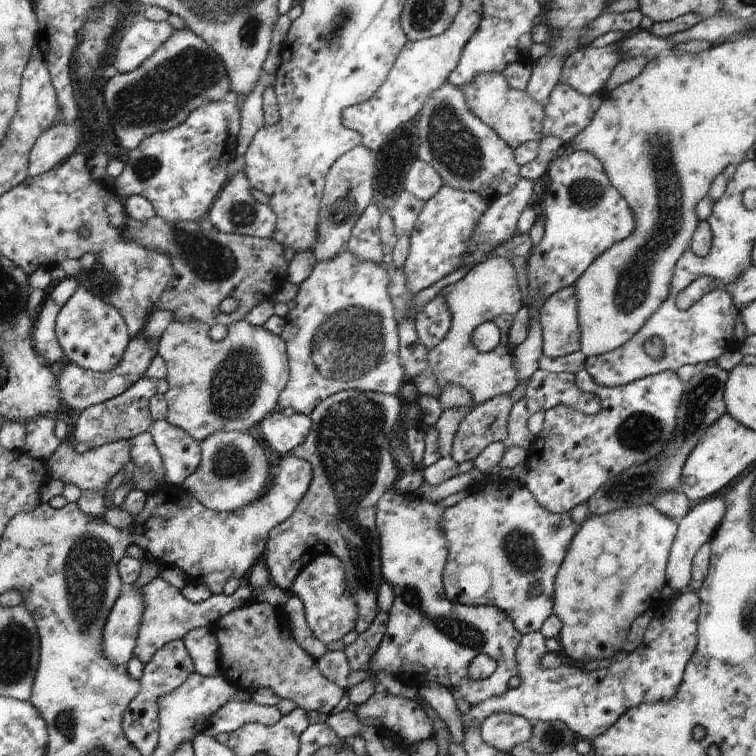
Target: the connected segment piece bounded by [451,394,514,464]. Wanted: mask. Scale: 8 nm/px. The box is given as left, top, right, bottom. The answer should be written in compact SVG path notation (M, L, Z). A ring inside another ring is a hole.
M506 394L470 408L456 431L452 460L464 464L473 461L489 444L508 442L507 420L513 404L510 394Z

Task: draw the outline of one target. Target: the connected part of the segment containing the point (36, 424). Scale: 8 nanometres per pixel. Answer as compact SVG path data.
M41 416L26 422L27 437L24 452L47 464L62 442L55 435L56 421L56 416Z

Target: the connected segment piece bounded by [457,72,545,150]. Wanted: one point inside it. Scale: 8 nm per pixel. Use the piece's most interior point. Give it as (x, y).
(516, 118)

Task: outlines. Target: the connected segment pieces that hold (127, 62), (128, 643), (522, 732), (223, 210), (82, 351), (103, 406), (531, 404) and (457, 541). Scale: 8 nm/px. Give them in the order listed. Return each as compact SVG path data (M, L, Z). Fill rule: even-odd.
M140 20L132 24L116 48L111 71L129 73L136 70L174 31L167 20L159 23Z
M130 586L116 599L104 623L101 652L113 665L122 666L133 657L141 623L143 597Z
M494 713L480 723L482 740L509 755L517 744L526 742L532 734L533 722L520 715Z
M244 170L238 171L220 189L218 196L213 200L212 206L206 216L222 232L270 239L276 230L277 218L275 212L268 205L262 204L254 198L250 193L252 188L253 186L249 183Z
M66 259L58 266L62 266L67 276L75 278L78 283L76 292L73 292L57 316L55 333L63 353L80 368L98 372L111 370L123 357L131 339L125 320L119 310L88 290L88 274L81 269L79 259Z
M142 377L116 398L85 408L81 414L78 414L76 426L71 428L74 440L87 442L92 448L98 448L104 443L113 443L120 439L128 441L133 436L148 431L152 424L149 400L158 392L157 381L157 379Z
M538 369L528 381L524 390L524 399L531 414L546 412L558 405L569 406L584 414L596 415L600 412L600 400L594 393L582 392L576 384L574 373L553 373Z
M502 480L492 484L484 481L481 484L478 484L478 486L474 486L474 488L466 491L469 491L469 495L466 496L466 498L454 506L445 508L445 518L441 521L441 528L445 532L447 549L449 552L443 572L443 587L445 595L448 597L450 602L458 604L468 606L493 606L499 608L510 617L514 628L520 632L521 636L539 631L544 622L546 622L546 619L553 615L555 578L558 574L560 565L566 556L567 548L573 539L573 536L576 534L579 525L572 520L569 513L556 514L548 512L545 508L542 508L542 506L536 502L534 495L528 490L528 488L525 487L524 484L518 485L514 488L509 488ZM532 584L539 584L541 586L542 592L539 596L530 595L530 586L532 586Z

